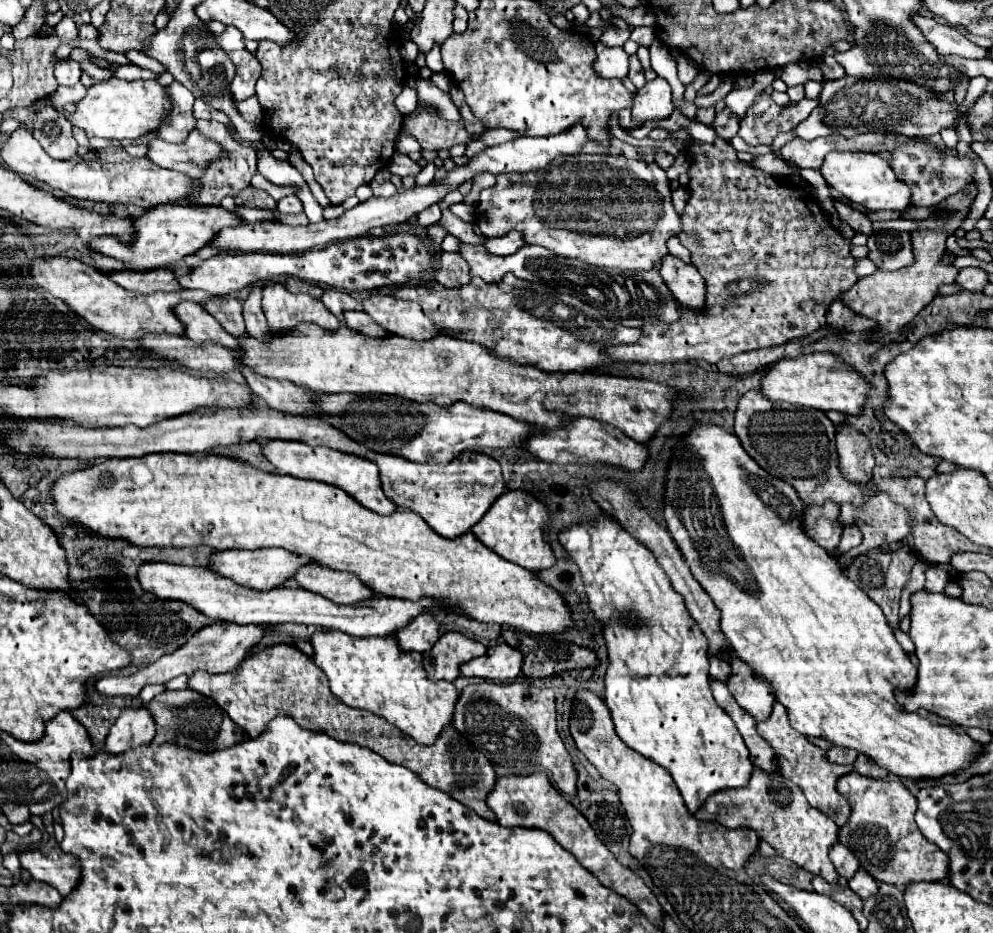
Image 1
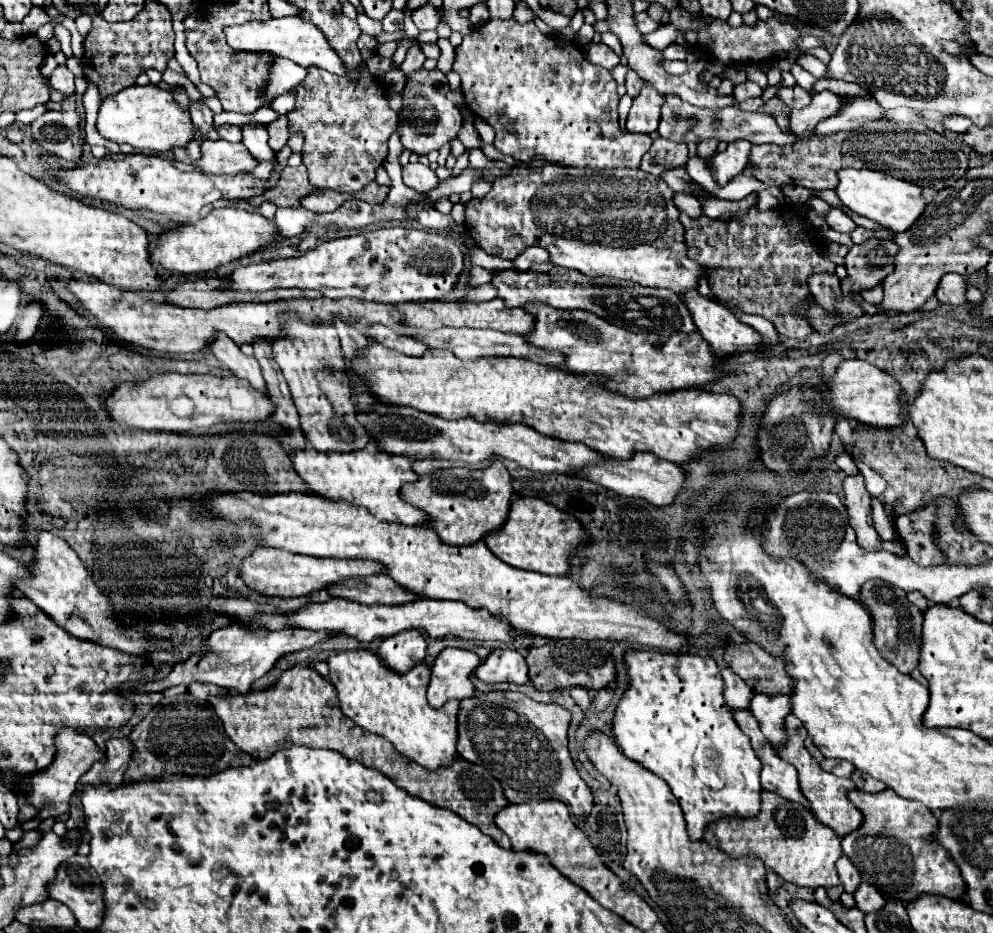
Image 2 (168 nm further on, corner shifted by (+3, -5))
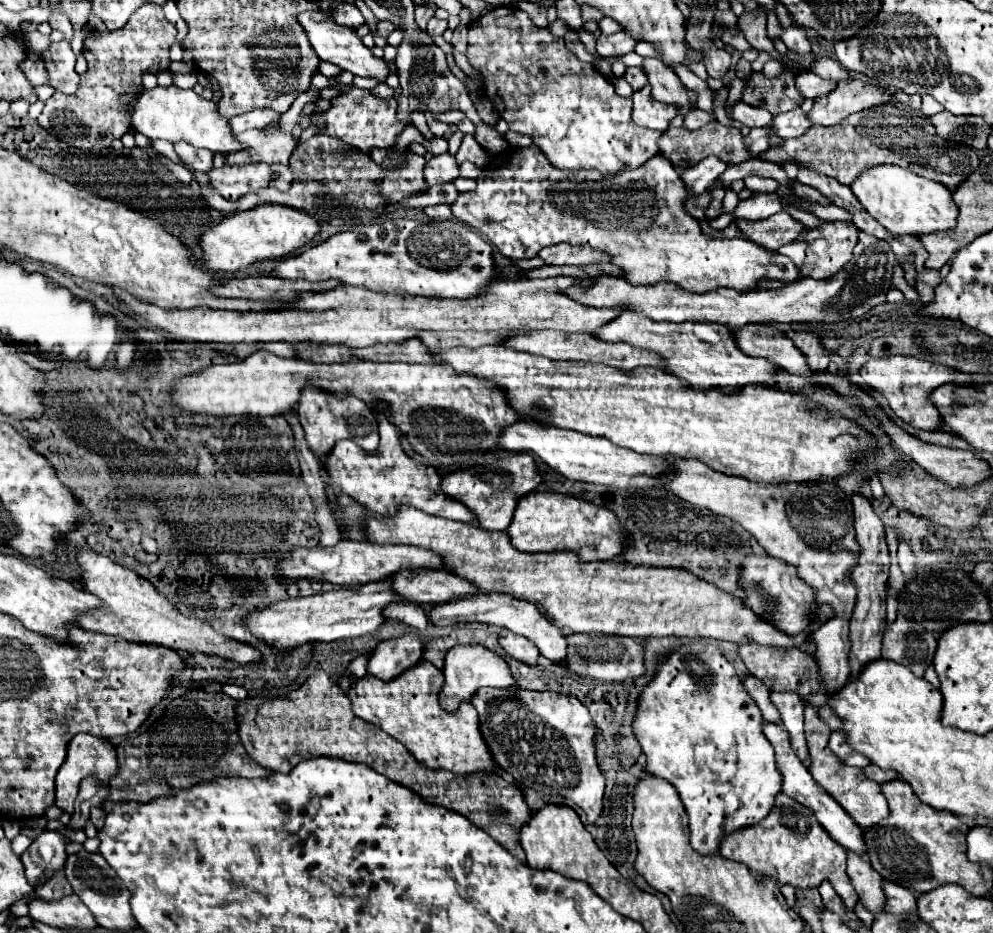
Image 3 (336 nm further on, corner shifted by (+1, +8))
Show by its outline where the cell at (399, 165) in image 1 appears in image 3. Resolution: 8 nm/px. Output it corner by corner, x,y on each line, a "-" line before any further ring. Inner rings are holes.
451,154
433,156
423,168
423,176
425,176
427,186
451,182
459,176
459,164
455,162
455,158

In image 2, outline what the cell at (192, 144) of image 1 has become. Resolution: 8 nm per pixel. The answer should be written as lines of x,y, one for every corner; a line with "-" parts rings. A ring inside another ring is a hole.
205,139
201,143
201,159
195,163
205,173
215,175
237,175
249,173
257,167
257,161
251,157
243,143
229,143
229,141
211,141

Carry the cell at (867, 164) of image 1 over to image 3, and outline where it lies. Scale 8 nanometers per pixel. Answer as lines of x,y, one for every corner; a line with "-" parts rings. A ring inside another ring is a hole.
885,164
863,170
849,186
859,198
863,208
893,234
925,234
937,230
949,230
957,218
957,206
953,206
951,190
939,182
921,178
901,166

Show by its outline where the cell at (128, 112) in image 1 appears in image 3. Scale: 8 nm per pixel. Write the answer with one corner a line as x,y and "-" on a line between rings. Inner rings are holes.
177,86
143,88
127,106
131,114
131,130
141,132
151,140
157,138
169,142
185,140
195,148
209,148
211,152
221,152
221,154
243,148
233,138
229,120
221,118
221,114
217,112
217,104
213,100
205,100
197,96
193,90
183,90

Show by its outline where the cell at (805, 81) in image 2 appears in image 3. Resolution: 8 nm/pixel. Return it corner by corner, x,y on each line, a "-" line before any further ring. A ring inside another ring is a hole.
791,26
791,28
783,30
781,40
783,40
785,46
787,46
793,54
797,54
797,56
807,56
807,54
811,54
811,42
807,40
805,32
803,32
799,26

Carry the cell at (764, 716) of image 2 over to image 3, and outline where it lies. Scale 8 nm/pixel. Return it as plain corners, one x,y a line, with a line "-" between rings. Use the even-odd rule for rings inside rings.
771,692
771,702
779,710
785,730
791,738
793,752
801,758
805,766
809,766
809,754
805,748
805,734
803,734
803,700
795,692

